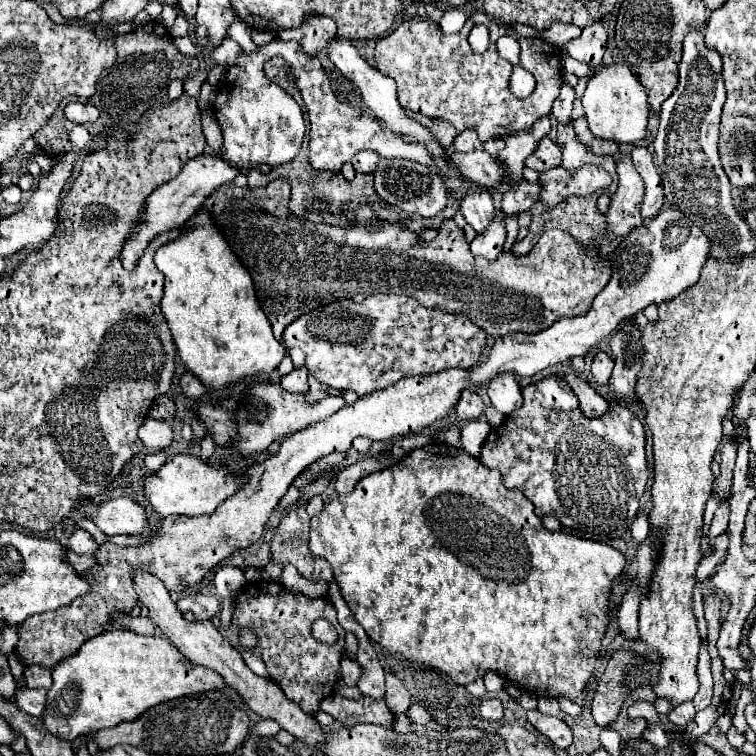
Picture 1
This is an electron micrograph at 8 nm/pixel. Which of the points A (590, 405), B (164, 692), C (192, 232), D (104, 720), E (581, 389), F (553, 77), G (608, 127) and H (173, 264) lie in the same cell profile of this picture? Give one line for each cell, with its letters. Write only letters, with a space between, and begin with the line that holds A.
A E
B D
C H
F
G

